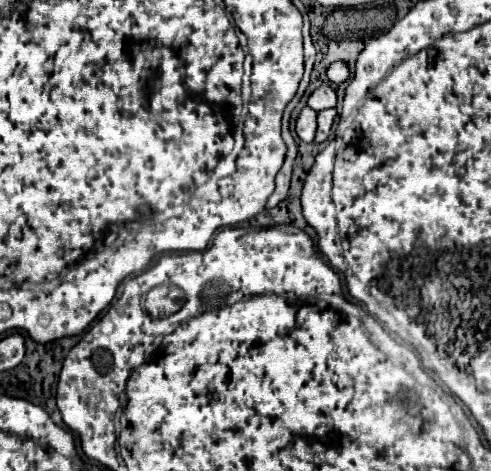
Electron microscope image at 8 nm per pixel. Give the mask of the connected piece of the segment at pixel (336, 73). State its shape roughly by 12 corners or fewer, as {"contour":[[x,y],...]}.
{"contour":[[342,60],[328,68],[328,78],[334,84],[350,76],[350,66]]}

